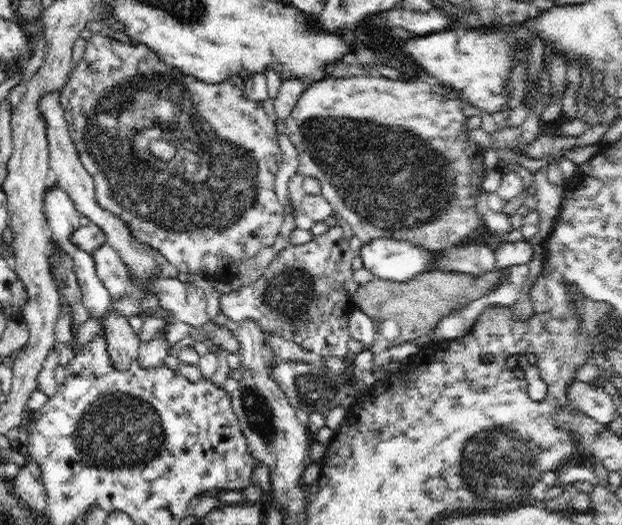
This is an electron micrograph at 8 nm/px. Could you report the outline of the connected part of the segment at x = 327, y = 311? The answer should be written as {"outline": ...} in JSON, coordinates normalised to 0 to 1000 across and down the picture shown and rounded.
{"outline":[[[543,429],[489,465],[463,467],[437,495],[420,530],[387,552],[371,554],[354,564],[354,592],[363,604],[387,615],[391,610],[412,611],[426,634],[447,640],[479,655],[494,670],[523,678],[561,680],[559,651],[564,646],[558,604],[571,585],[568,575],[577,545],[568,533],[566,491],[572,482],[553,455],[553,440]]]}

